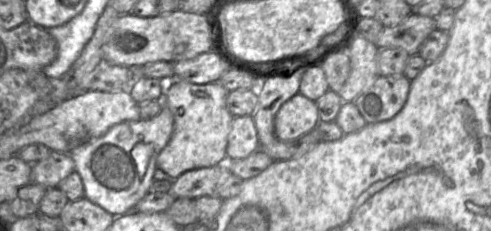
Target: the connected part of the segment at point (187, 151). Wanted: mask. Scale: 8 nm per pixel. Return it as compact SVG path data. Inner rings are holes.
M177 79L166 81L163 89L163 103L169 107L174 116L174 130L170 141L156 159L157 168L163 170L171 179L176 179L189 170L221 165L227 162L228 136L234 119L226 106L229 92L219 82L195 84Z

